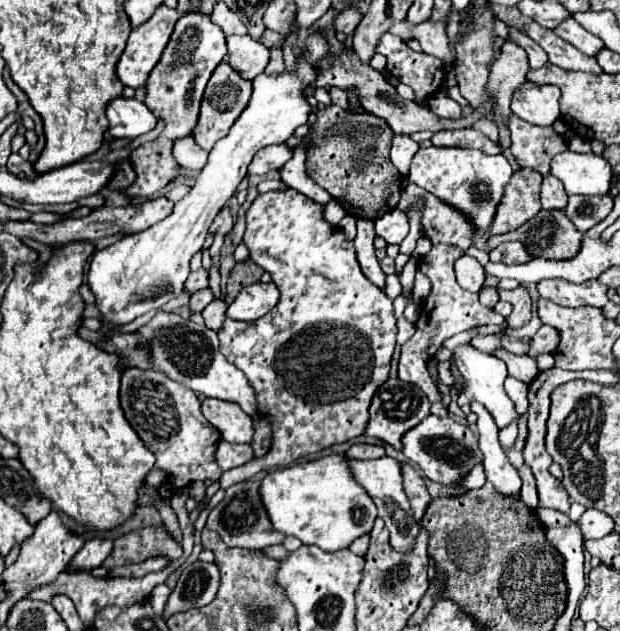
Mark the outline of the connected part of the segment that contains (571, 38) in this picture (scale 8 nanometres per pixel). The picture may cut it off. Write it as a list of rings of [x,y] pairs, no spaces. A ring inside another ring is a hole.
[[[575,19],[573,21],[565,21],[565,25],[559,25],[555,29],[555,33],[569,41],[571,45],[575,45],[577,49],[581,49],[585,55],[595,57],[601,49],[603,49],[603,41],[599,37],[595,37],[593,33],[589,33],[587,29],[583,29]]]

